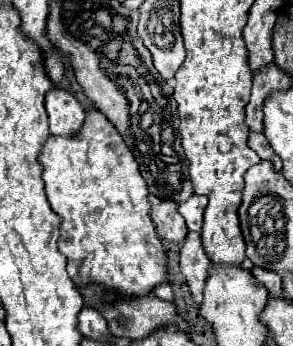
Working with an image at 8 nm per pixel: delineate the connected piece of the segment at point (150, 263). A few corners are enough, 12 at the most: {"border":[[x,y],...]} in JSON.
{"border":[[98,108],[38,162],[58,248],[102,284],[168,280],[148,188]]}

